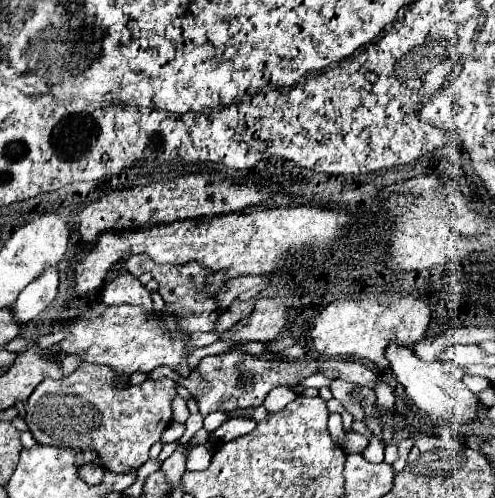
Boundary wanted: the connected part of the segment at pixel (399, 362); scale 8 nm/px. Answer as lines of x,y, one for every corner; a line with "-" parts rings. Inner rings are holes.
390,341
390,345
386,347
386,359
390,361
390,367
392,367
396,379
400,381
400,385
404,387
408,399
420,411
424,411
434,423
452,421
452,423
464,425
464,423
472,423
476,419
478,397
468,387
462,385
456,371
452,371
452,369
456,369
452,363
446,363
446,361
424,363
414,355
414,351
408,345
394,345
394,341

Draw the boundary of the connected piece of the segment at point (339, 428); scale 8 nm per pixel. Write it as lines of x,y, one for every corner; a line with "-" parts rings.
330,413
328,418
328,428
333,441
337,445
342,446
346,433
343,428
342,418
340,414

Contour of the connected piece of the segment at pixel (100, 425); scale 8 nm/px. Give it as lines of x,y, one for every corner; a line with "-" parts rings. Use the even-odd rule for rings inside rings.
82,363
72,375
62,379
42,381
26,403
26,423
34,433
34,439
42,445
54,447
72,447
72,449
94,449
102,465
112,473
122,473
138,469
146,459
150,447
160,441
164,429
172,421
172,399
178,395
178,383
172,379
146,379
144,385
126,385
120,387
116,379
122,379
114,369
94,363

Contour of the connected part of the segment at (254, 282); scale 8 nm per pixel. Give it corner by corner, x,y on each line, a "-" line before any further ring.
261,275
239,276
236,279
230,279
224,289
216,295
218,299
218,309
226,311
234,299
248,301
256,297
262,289
268,286
268,279

